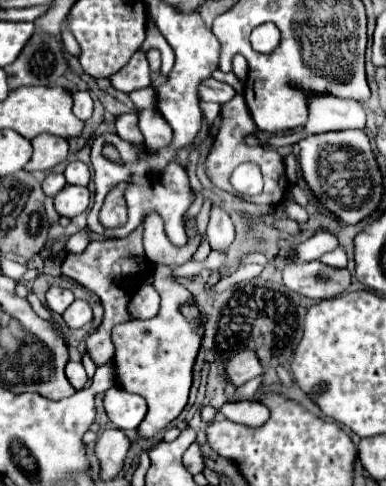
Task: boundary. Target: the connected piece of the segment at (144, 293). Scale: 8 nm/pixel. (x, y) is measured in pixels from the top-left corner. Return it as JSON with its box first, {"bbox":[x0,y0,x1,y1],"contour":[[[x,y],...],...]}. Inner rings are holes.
{"bbox":[129,285,160,319],"contour":[[[153,285],[141,286],[129,301],[131,319],[151,319],[159,311],[160,296]]]}

